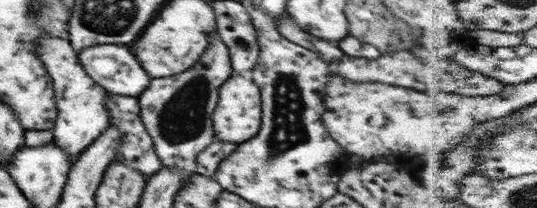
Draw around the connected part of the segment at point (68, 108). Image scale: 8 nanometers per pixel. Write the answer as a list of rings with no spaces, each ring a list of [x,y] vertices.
[[[42,35],[36,45],[37,55],[53,79],[55,97],[59,99],[59,103],[57,103],[59,117],[51,130],[51,134],[54,143],[62,147],[73,162],[111,126],[111,116],[106,110],[106,99],[110,97],[110,94],[107,93],[106,89],[95,84],[90,76],[87,76],[68,39]]]

